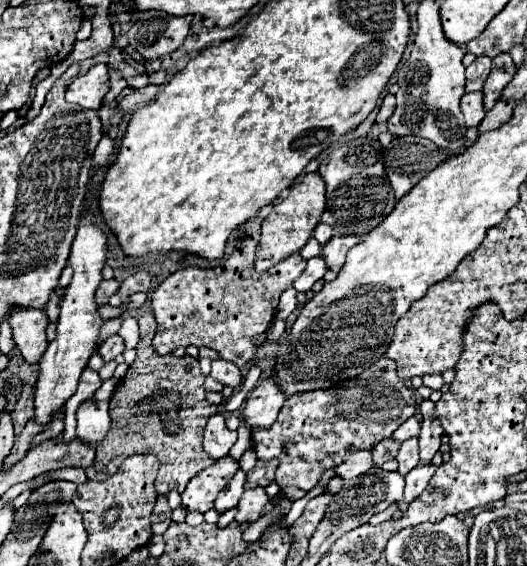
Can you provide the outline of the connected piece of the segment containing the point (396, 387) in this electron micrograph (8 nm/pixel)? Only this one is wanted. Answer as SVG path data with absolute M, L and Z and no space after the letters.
M383 357L363 375L351 379L349 385L343 381L329 391L309 391L289 397L271 429L253 431L253 449L263 461L281 459L283 475L275 475L281 489L299 487L311 491L327 469L337 467L355 451L371 451L379 441L391 437L415 411L415 393L403 379L397 379L395 363Z

